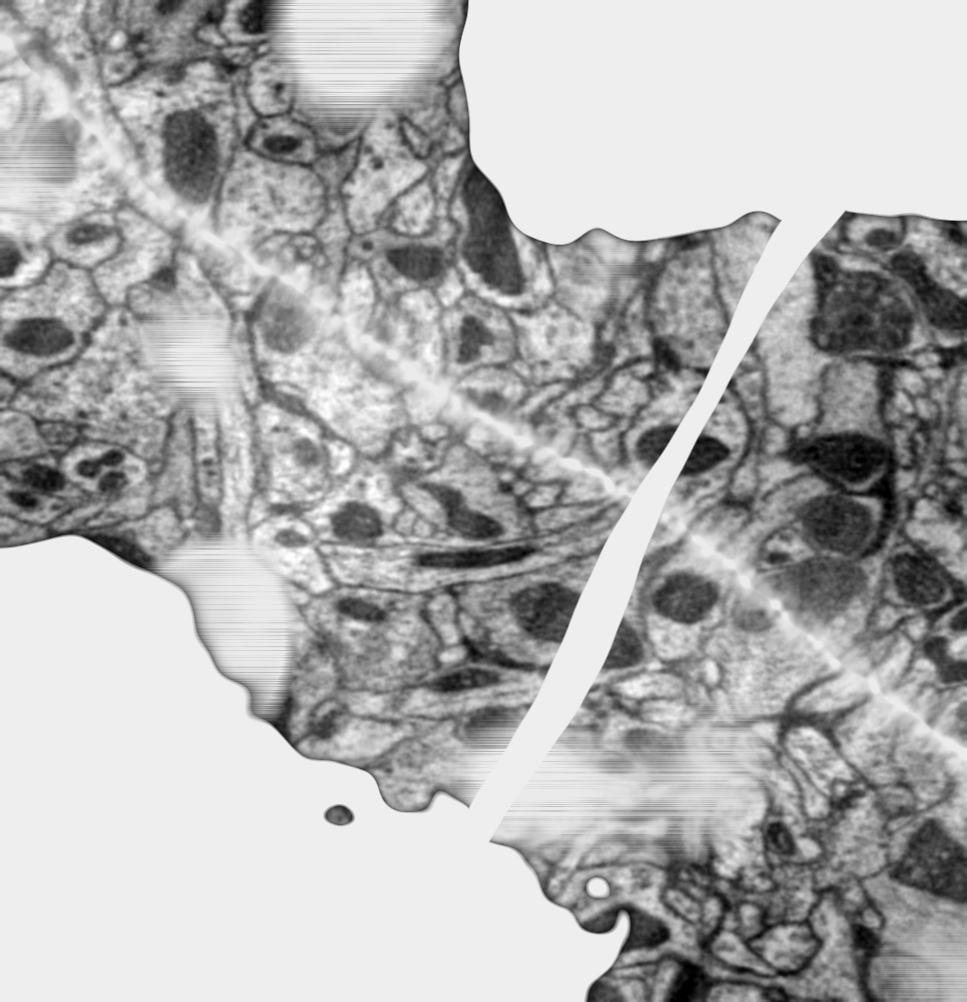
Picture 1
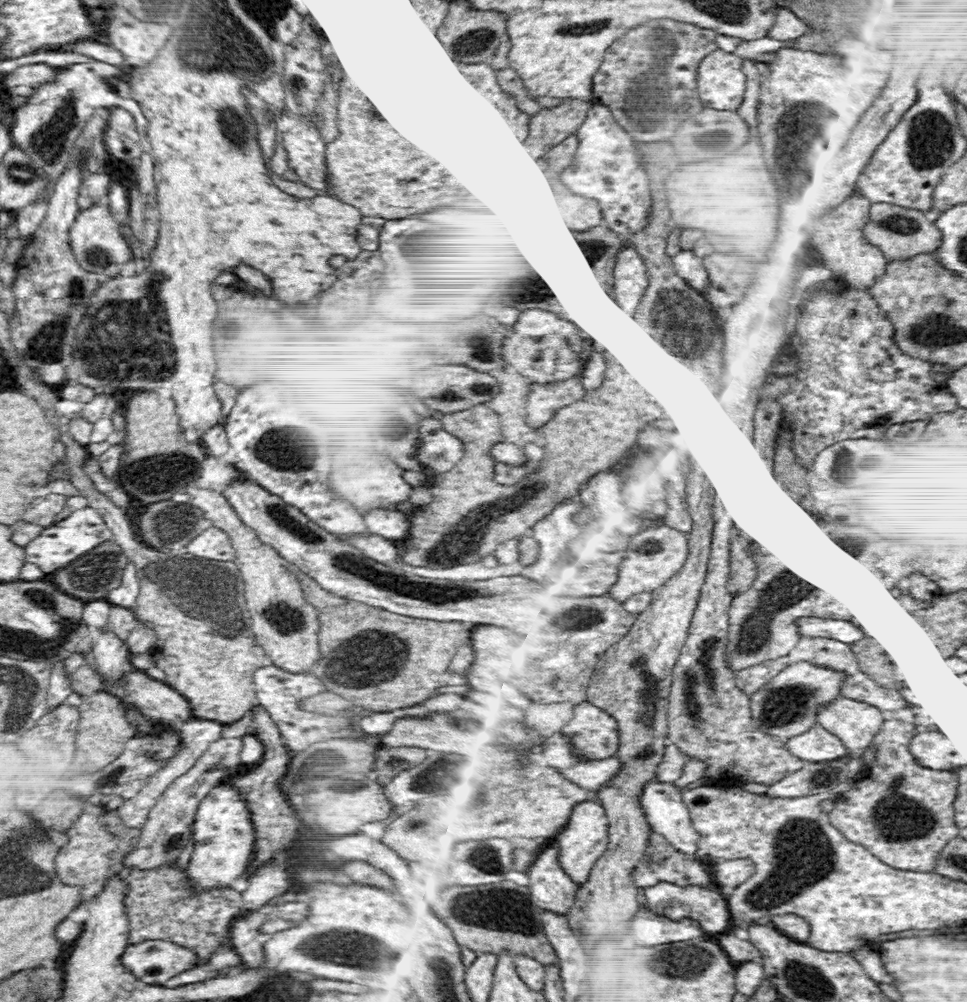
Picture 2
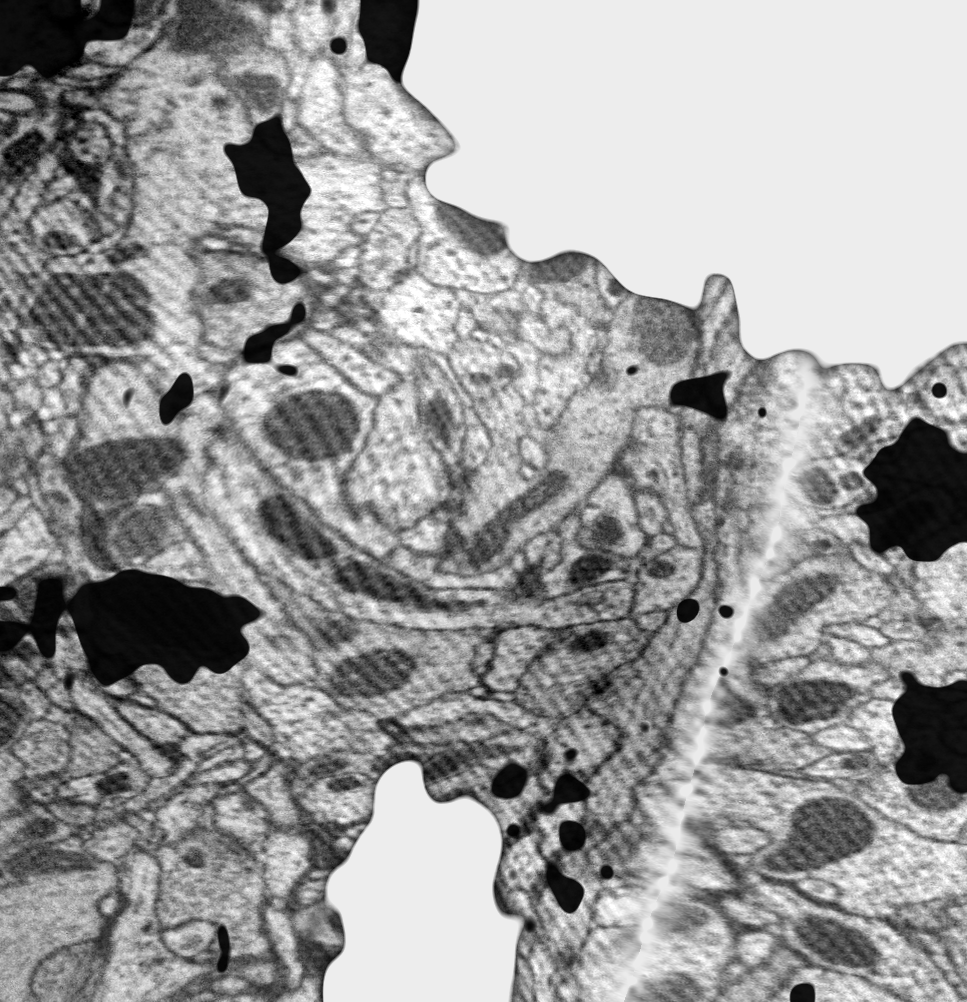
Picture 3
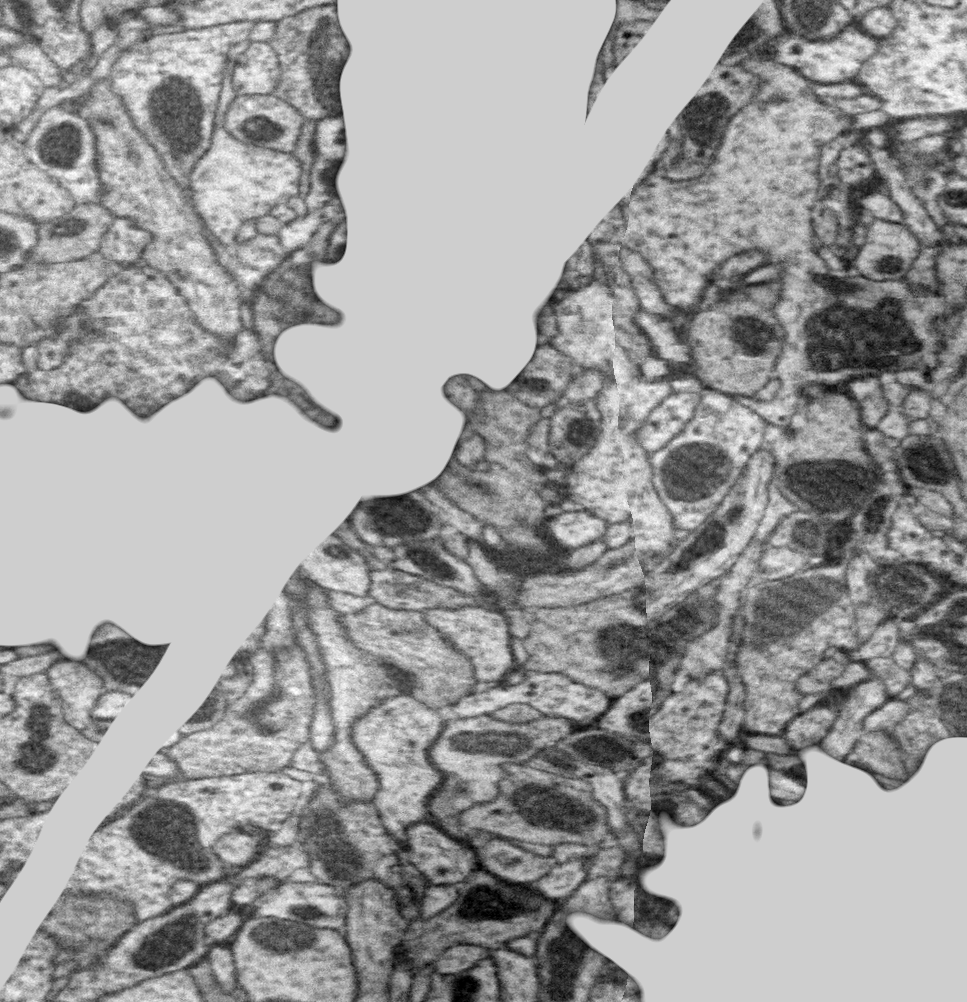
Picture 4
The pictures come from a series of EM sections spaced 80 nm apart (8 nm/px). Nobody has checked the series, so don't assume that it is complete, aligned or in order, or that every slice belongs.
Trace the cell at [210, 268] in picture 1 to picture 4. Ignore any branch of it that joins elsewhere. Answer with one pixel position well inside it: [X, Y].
[262, 252]

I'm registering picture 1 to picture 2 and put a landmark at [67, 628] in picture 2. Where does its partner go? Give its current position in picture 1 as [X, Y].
[941, 647]

